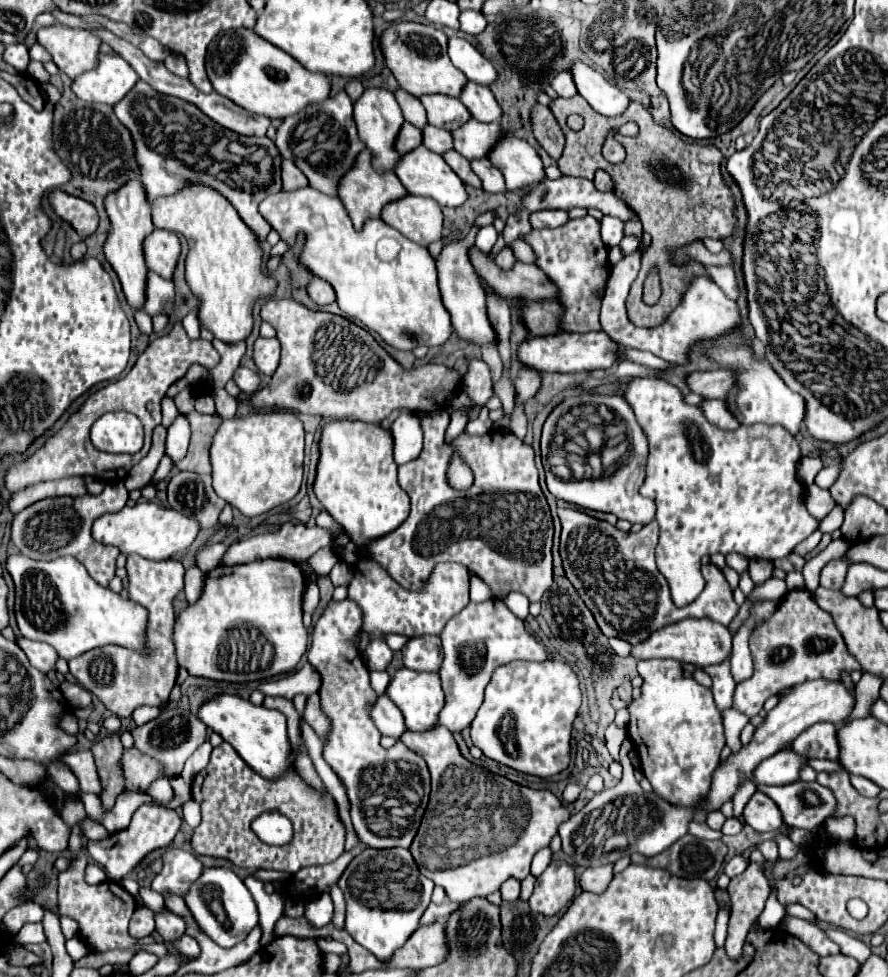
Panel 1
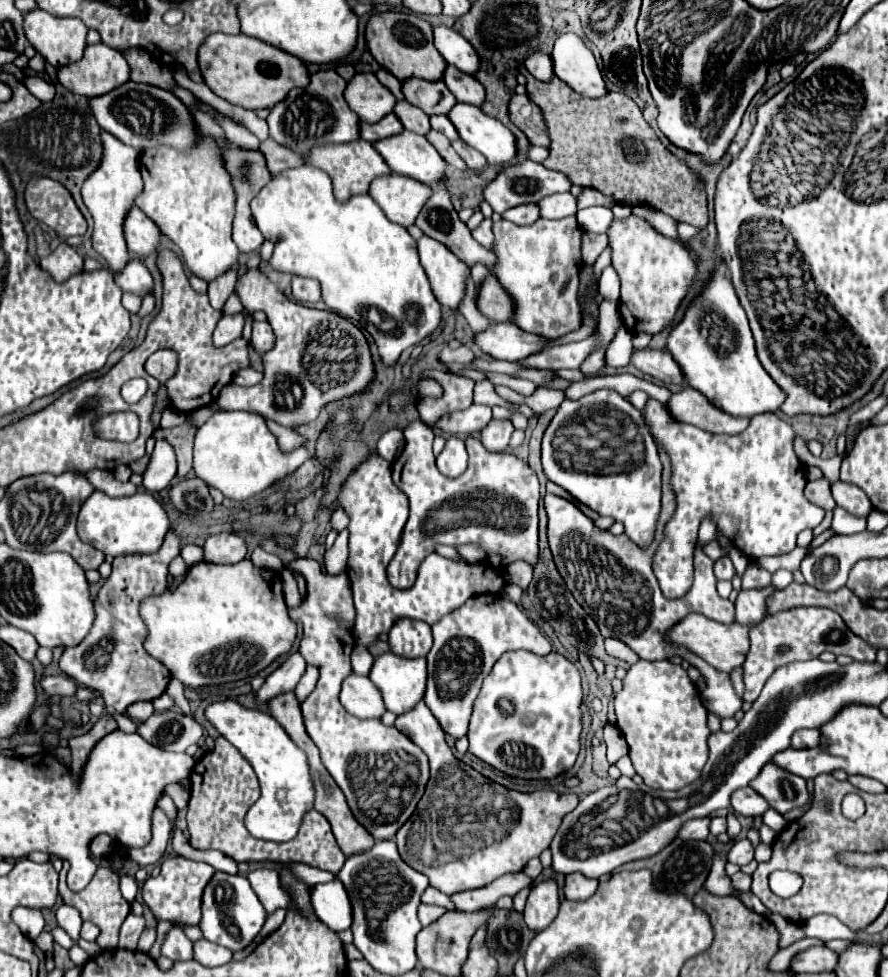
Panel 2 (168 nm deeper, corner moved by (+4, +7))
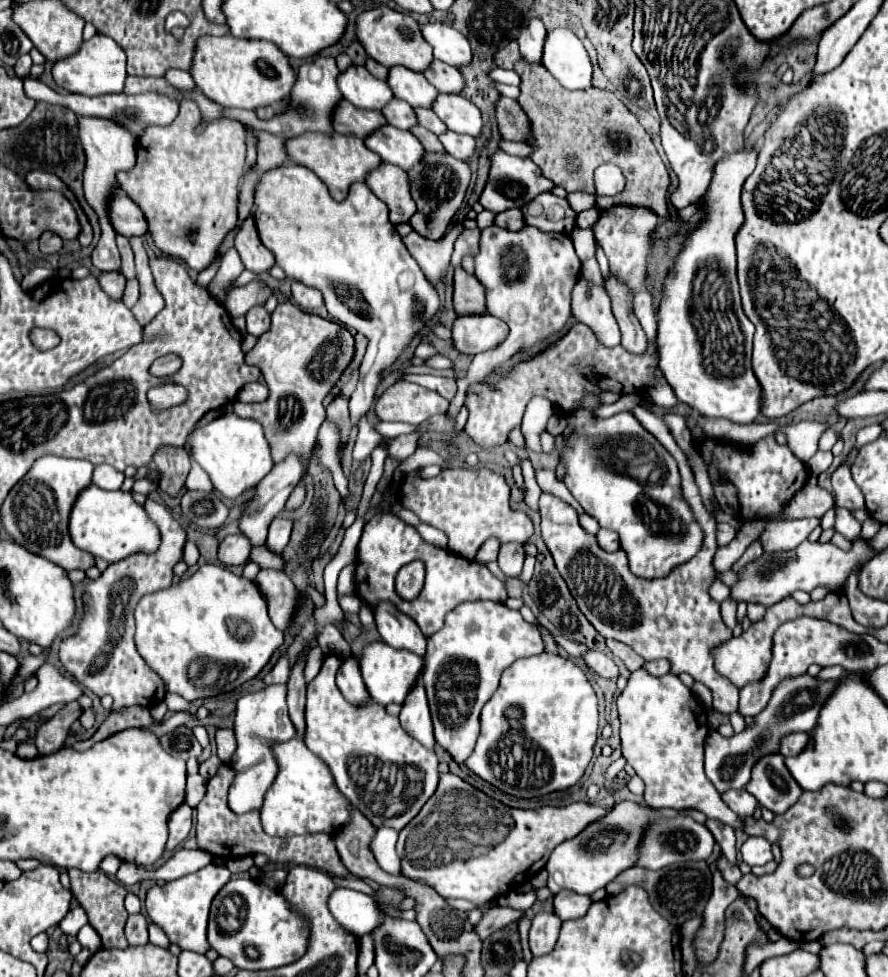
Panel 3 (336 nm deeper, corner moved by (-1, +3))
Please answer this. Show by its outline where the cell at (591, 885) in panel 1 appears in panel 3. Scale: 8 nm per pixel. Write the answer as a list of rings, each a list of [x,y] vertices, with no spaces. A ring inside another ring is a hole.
[[[561,891],[553,899],[553,913],[561,921],[571,921],[571,919],[583,917],[587,913],[589,905],[591,905],[591,899],[587,895],[579,895],[579,893],[571,893],[571,891]]]

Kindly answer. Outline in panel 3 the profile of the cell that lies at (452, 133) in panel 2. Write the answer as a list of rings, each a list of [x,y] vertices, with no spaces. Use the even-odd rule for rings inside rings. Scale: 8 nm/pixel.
[[[415,109],[415,115],[417,115],[417,123],[423,125],[425,129],[433,131],[435,135],[447,131],[447,127],[445,127],[437,117],[435,117],[435,113],[433,113],[431,109]]]

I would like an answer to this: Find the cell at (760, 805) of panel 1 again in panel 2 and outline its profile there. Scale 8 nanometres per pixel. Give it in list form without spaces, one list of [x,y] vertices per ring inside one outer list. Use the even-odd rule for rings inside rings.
[[[742,787],[732,793],[732,809],[744,817],[762,817],[770,805],[752,787]]]

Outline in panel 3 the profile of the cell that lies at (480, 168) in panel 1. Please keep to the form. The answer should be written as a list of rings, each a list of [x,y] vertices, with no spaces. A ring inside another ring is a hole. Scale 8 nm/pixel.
[[[445,131],[445,133],[439,135],[439,141],[441,141],[443,149],[457,159],[469,159],[475,151],[475,139],[471,135]]]

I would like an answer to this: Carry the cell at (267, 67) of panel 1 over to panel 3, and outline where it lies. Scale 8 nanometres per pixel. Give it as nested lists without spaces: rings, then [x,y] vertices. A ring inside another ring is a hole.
[[[231,35],[199,37],[199,41],[195,41],[195,53],[189,73],[195,81],[195,87],[211,101],[223,107],[251,111],[263,105],[275,105],[283,101],[283,97],[291,93],[297,77],[279,47],[271,45],[269,41],[239,39]]]

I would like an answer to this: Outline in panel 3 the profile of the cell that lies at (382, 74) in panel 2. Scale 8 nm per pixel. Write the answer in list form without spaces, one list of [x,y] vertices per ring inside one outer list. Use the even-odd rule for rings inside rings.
[[[367,57],[365,59],[365,67],[367,67],[367,71],[373,75],[373,77],[379,77],[379,79],[387,79],[387,73],[389,73],[389,69],[387,67],[383,67],[383,65],[379,65],[377,61],[373,61],[371,57]]]

